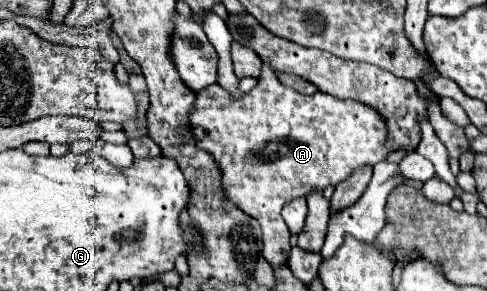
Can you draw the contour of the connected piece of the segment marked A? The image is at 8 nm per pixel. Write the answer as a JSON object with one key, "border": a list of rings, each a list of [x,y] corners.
{"border":[[[268,65],[262,67],[262,75],[256,87],[242,97],[230,95],[218,83],[204,87],[192,105],[188,123],[196,147],[210,153],[214,161],[218,161],[224,195],[232,203],[236,203],[240,211],[260,223],[264,243],[262,255],[276,267],[286,265],[290,253],[288,239],[291,233],[280,215],[282,207],[294,197],[322,193],[326,187],[334,187],[344,181],[358,165],[376,165],[388,155],[388,149],[384,147],[384,119],[372,107],[356,101],[338,101],[336,97],[326,93],[316,93],[310,97],[296,93],[294,89],[284,87]]]}

